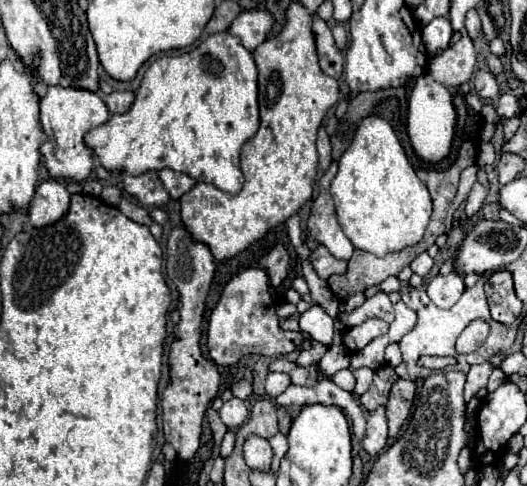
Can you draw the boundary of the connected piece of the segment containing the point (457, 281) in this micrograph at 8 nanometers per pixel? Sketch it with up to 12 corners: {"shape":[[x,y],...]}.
{"shape":[[437,274],[427,284],[431,302],[451,308],[465,292],[459,274]]}

